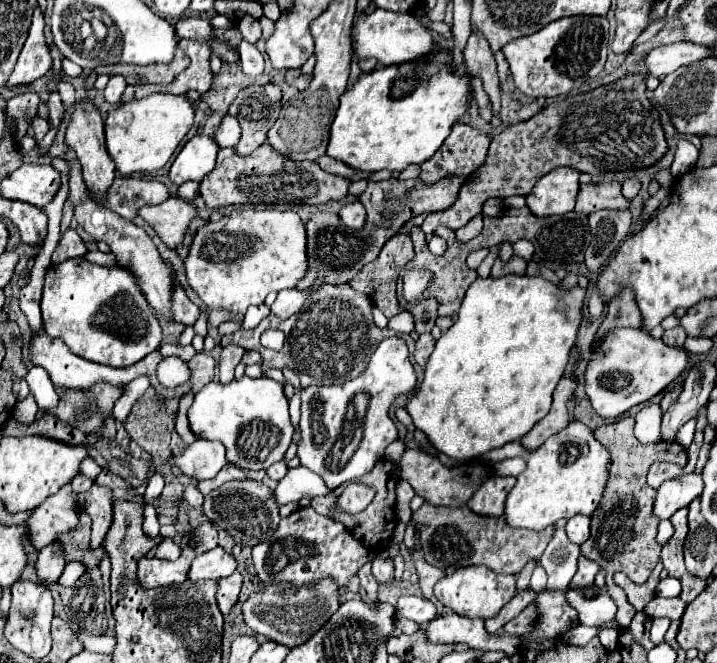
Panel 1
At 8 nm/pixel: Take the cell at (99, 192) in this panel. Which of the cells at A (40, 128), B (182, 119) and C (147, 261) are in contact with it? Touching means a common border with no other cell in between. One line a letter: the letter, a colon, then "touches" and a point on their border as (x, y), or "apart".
A: apart
B: touches (107, 149)
C: touches (85, 184)

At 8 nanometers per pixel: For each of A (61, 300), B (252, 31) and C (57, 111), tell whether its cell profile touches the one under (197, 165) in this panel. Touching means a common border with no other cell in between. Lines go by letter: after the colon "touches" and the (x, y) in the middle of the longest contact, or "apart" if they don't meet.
A: apart
B: apart
C: apart

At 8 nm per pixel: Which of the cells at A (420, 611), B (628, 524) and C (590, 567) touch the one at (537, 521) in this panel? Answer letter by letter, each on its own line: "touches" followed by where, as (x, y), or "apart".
A: apart
B: touches (610, 469)
C: apart

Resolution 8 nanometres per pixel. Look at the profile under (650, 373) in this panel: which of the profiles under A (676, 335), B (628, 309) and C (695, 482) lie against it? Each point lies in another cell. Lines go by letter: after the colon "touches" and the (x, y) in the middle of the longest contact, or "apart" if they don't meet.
A: touches (670, 344)
B: touches (617, 329)
C: apart

